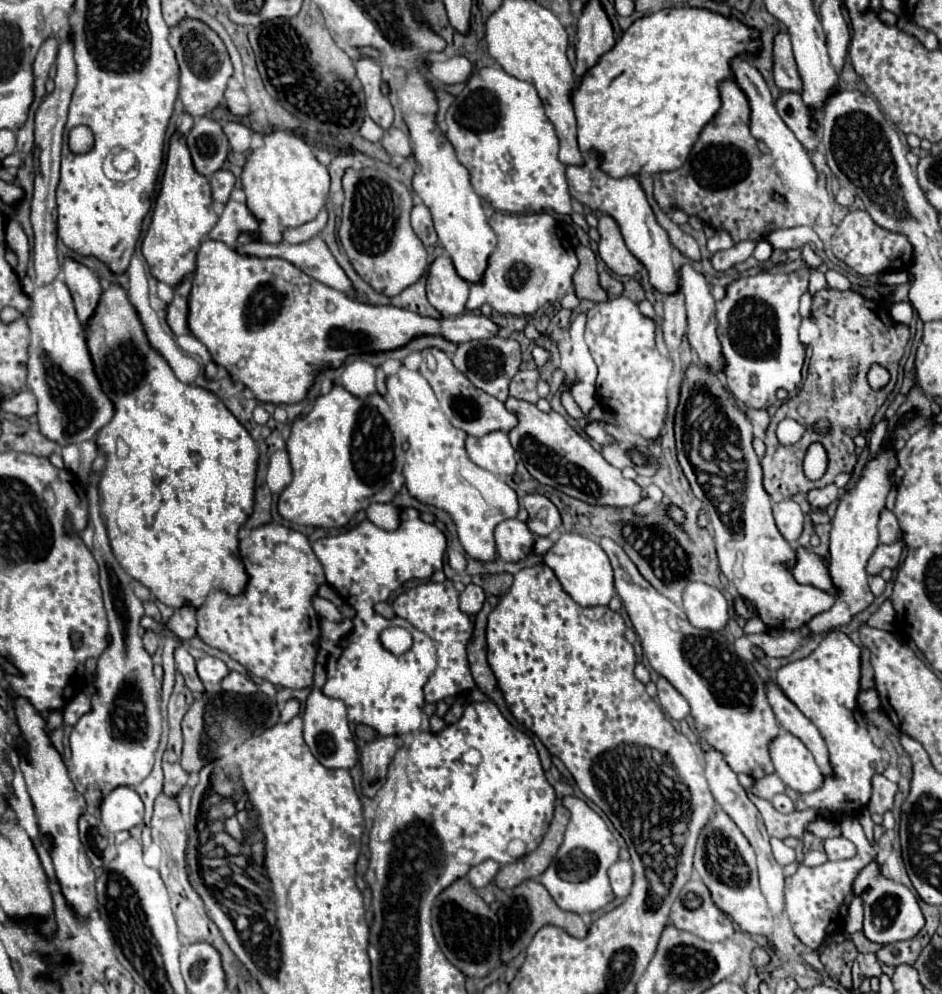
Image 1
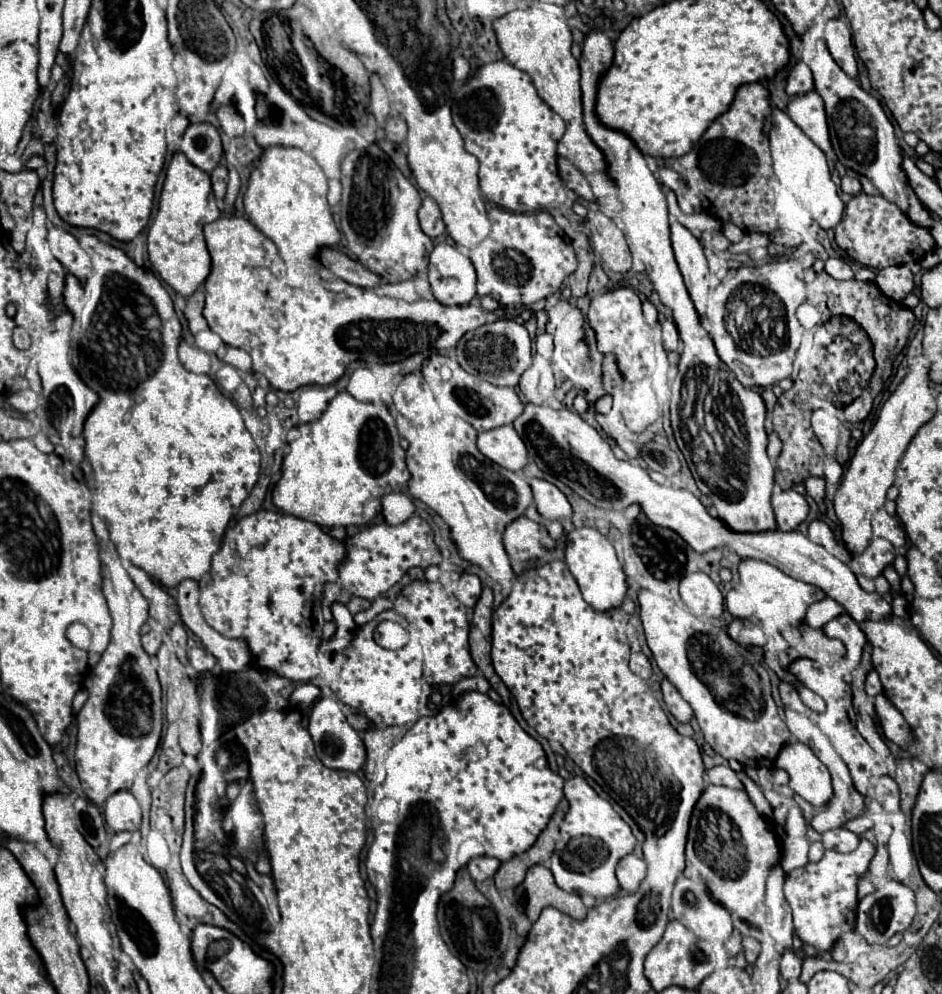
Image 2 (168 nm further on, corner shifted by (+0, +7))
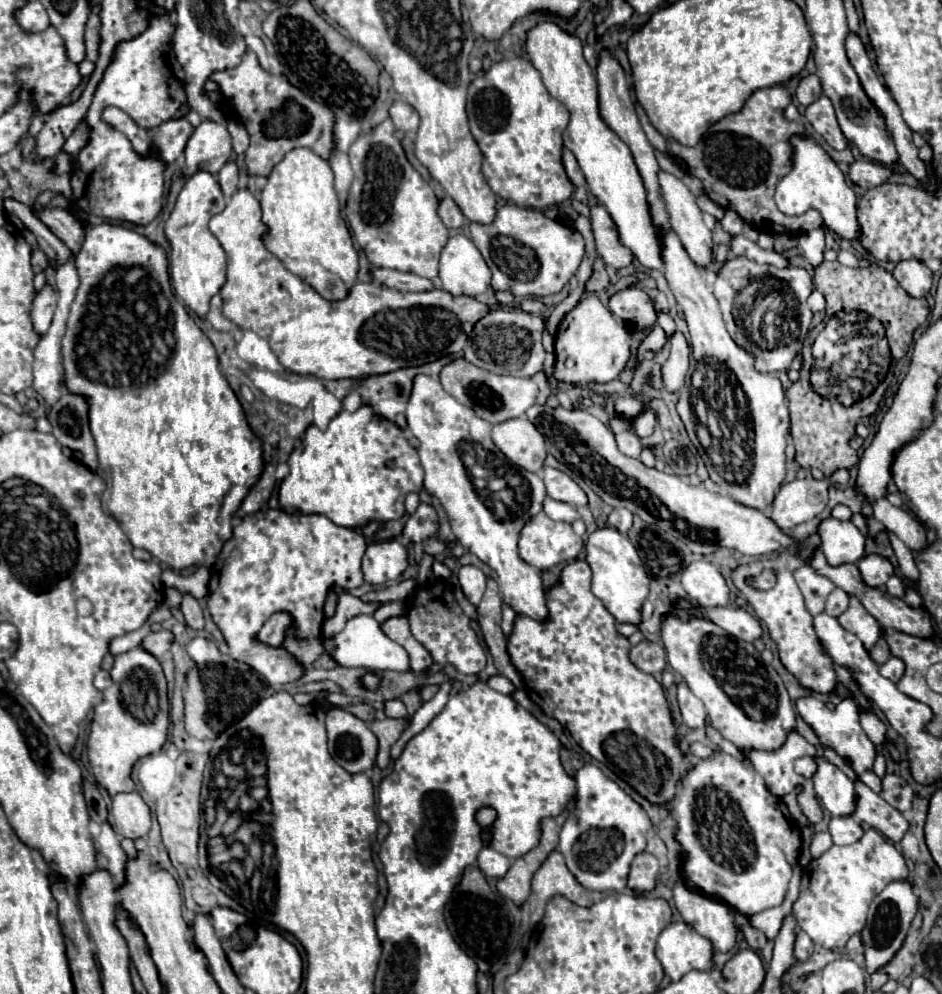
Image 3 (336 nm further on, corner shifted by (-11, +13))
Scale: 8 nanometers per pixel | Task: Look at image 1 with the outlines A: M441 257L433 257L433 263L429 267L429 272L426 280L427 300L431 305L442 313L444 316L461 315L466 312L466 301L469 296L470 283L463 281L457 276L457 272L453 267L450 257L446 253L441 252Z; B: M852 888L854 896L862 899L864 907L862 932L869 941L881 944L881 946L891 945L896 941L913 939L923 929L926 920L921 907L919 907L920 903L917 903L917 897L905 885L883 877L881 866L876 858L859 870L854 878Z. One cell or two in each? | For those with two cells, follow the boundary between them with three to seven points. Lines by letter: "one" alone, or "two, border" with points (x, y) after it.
A: one
B: one

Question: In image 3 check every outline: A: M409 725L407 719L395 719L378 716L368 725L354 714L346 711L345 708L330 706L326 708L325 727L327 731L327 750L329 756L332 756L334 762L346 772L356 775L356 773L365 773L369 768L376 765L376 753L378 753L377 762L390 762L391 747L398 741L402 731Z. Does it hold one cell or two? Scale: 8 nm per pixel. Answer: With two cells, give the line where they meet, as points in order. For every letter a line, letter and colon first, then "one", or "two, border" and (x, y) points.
A: two, border (369, 725), (369, 729), (377, 740), (378, 752)

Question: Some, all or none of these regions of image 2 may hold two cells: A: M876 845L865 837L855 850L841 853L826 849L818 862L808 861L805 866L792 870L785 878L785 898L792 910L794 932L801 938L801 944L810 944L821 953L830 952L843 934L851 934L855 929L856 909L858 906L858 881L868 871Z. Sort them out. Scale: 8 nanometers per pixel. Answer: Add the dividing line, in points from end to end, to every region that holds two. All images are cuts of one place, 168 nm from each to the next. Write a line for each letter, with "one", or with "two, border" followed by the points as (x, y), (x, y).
A: one

